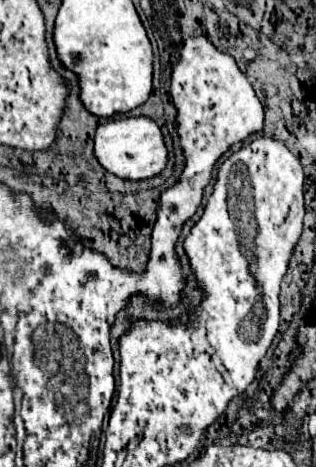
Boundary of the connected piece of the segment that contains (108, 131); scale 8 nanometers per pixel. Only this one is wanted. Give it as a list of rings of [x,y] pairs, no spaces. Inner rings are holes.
[[[121,118],[101,124],[95,132],[95,156],[99,164],[111,174],[125,180],[145,180],[157,176],[167,164],[167,148],[159,126],[145,118]]]

